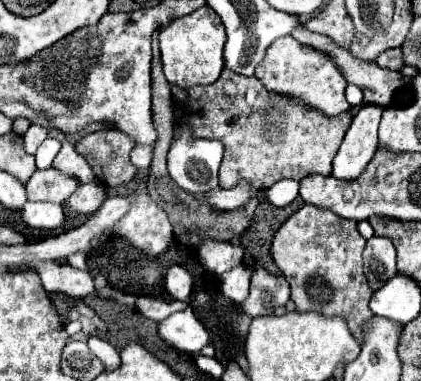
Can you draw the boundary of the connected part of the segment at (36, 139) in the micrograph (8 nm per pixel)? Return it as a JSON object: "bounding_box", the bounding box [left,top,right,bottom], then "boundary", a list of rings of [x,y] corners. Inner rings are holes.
{"bounding_box":[24,123,48,155],"boundary":[[[32,123],[32,125],[30,125],[30,129],[24,133],[24,149],[26,149],[26,153],[34,155],[34,153],[36,153],[36,149],[40,147],[40,143],[42,143],[46,137],[48,137],[48,131],[46,131],[46,129],[42,129],[40,125]]]}

